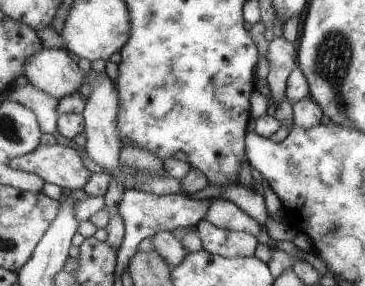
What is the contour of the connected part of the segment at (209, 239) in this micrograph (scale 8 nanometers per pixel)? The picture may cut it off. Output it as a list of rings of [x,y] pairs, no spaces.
[[[202,219],[196,225],[202,249],[223,257],[253,256],[258,246],[256,235],[244,231],[224,230]]]

